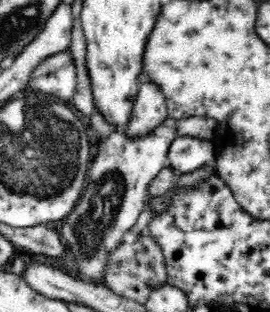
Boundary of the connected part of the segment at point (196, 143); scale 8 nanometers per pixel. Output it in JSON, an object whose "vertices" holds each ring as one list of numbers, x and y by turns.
{"vertices":[[179,135,168,151,168,163,176,173,188,173,206,164,216,163,212,140]]}

